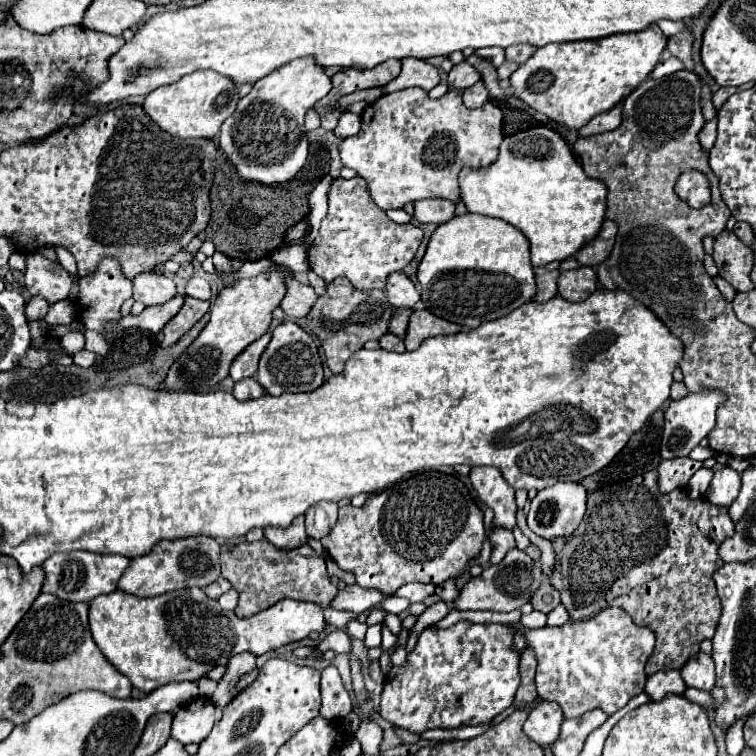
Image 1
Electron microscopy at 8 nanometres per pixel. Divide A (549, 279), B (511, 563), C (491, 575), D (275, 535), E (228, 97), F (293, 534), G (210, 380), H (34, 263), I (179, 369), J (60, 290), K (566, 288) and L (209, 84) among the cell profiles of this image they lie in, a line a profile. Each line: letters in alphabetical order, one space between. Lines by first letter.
A
B C
D F
E L
G I
H J
K

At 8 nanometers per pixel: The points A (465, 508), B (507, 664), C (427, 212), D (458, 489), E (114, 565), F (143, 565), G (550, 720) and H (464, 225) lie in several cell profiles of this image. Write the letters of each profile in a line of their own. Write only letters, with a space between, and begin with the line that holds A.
A D
B
C
E
F
G
H

